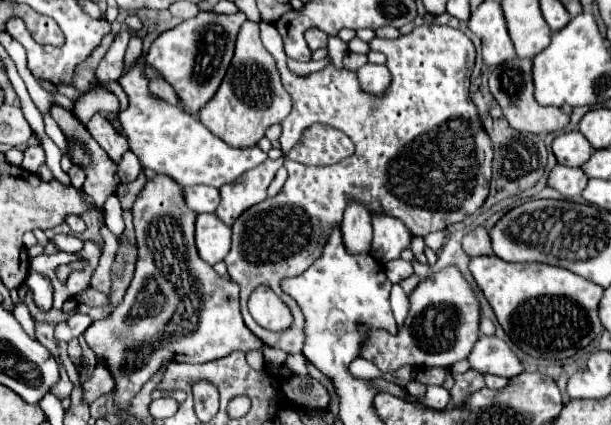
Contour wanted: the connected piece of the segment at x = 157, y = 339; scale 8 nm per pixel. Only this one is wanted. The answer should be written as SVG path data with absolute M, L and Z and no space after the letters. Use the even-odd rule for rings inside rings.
M155 174L147 180L145 188L139 192L133 206L133 224L137 234L139 260L135 268L133 282L119 304L119 310L107 320L97 320L85 330L85 340L89 348L107 360L111 374L115 374L115 396L117 406L125 408L131 398L141 390L141 386L165 364L165 362L187 362L203 364L229 356L231 352L263 352L263 342L255 338L245 326L239 312L239 286L227 278L219 276L213 266L205 264L195 246L195 218L197 214L187 208L183 186L177 184L167 174Z

